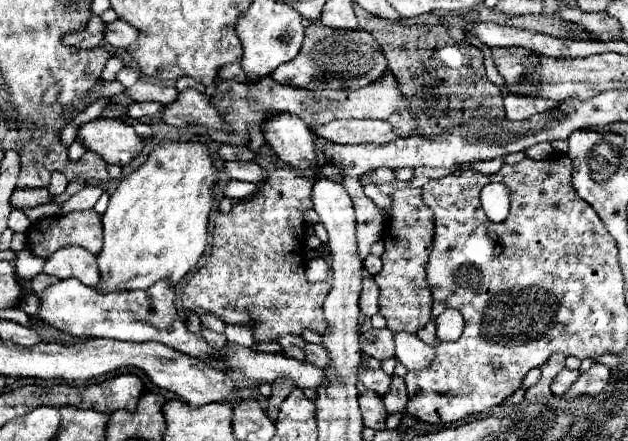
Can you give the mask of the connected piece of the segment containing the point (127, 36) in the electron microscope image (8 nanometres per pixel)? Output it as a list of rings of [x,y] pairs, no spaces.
[[[115,20],[115,22],[105,26],[105,36],[103,38],[115,48],[127,48],[137,40],[137,36],[139,36],[137,28],[133,28],[131,24],[127,24],[123,20]]]

